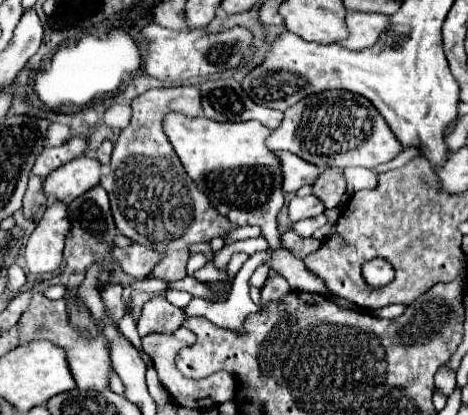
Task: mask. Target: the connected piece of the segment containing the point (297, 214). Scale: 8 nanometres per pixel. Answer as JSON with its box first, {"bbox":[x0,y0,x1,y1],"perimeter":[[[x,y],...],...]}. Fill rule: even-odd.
{"bbox":[289,195,325,223],"perimeter":[[[307,195],[307,197],[295,197],[291,203],[289,203],[289,219],[293,223],[301,221],[301,219],[307,219],[307,217],[317,217],[325,211],[323,203],[315,197],[315,195]]]}

